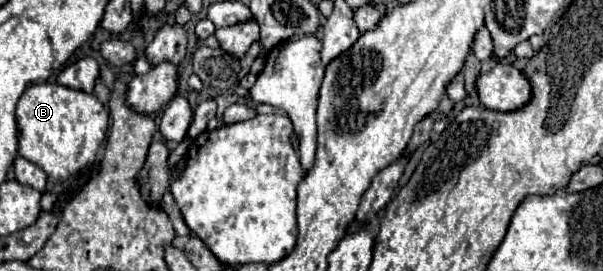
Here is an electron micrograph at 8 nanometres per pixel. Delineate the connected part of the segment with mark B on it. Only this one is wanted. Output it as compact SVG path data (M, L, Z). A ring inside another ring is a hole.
M59 83L31 85L17 103L17 125L21 131L19 155L39 165L47 181L61 183L95 159L105 139L107 119L109 113L95 95L67 89Z

